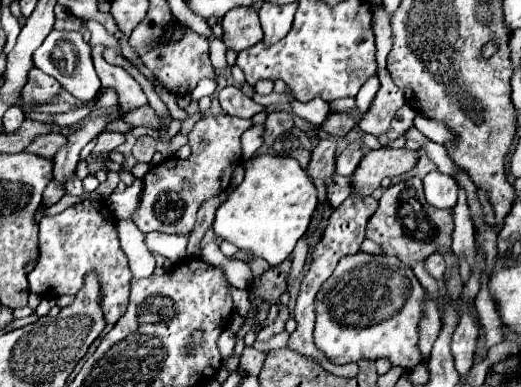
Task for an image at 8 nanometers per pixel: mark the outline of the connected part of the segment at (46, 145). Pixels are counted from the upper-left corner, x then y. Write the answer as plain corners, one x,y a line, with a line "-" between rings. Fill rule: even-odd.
48,133
48,135
40,135
40,139
36,139
36,143
32,143
32,147
28,147
26,151
36,153
40,157
52,159
58,153
58,149
62,149
66,145
68,145
66,135
62,135
62,133

